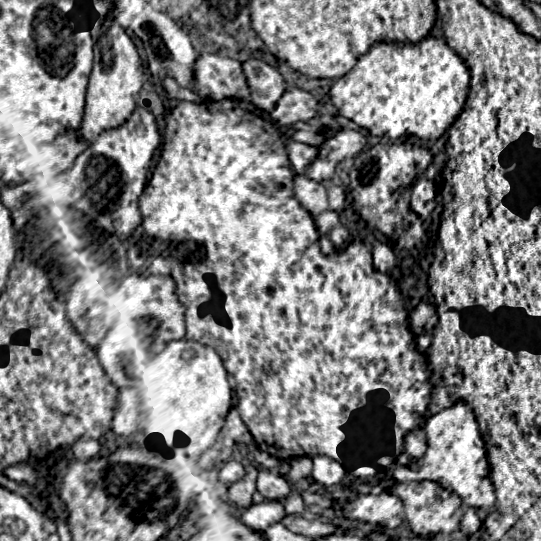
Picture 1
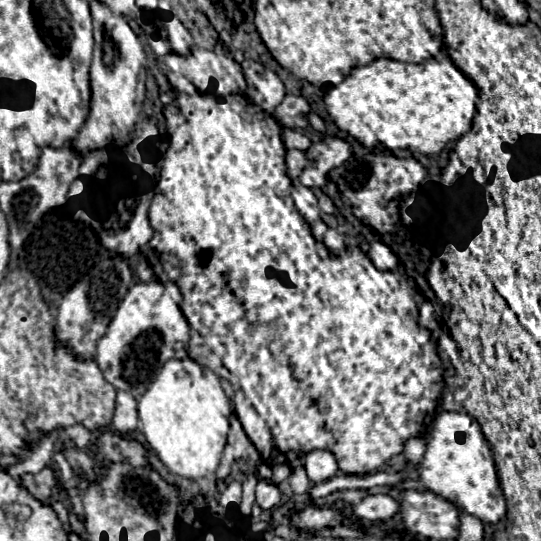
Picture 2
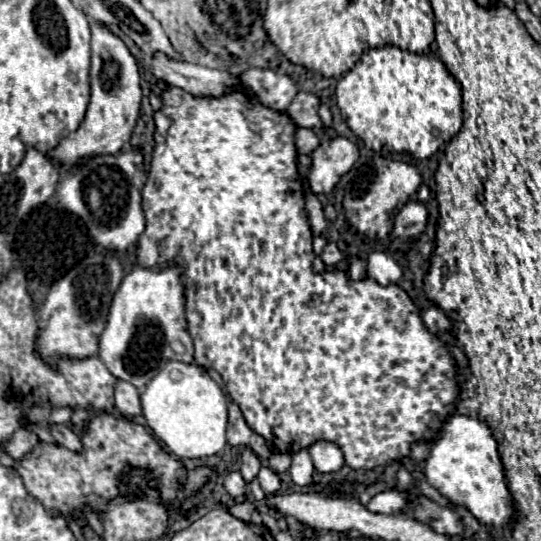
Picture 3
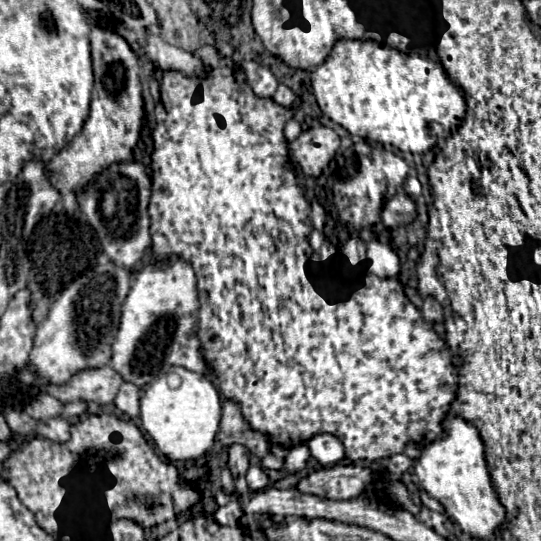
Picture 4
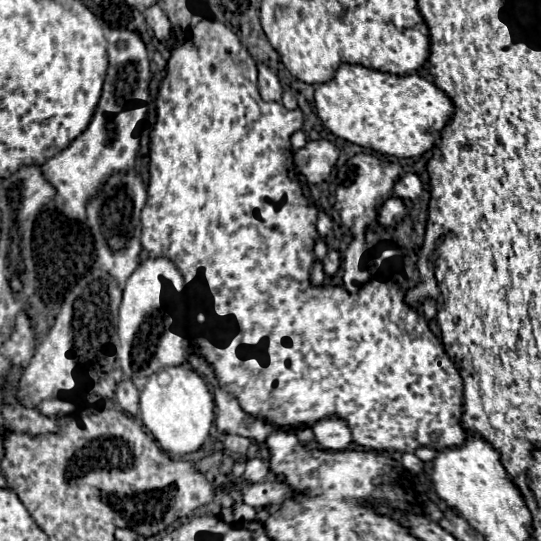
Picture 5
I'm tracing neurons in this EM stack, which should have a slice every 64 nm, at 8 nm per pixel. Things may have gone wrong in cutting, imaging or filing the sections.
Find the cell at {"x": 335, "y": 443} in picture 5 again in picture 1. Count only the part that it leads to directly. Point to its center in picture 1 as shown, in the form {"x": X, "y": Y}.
{"x": 327, "y": 471}

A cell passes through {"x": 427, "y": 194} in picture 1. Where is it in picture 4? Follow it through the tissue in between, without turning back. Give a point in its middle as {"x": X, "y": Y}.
{"x": 402, "y": 208}

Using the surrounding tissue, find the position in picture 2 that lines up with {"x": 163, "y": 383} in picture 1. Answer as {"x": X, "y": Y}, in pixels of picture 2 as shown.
{"x": 169, "y": 403}

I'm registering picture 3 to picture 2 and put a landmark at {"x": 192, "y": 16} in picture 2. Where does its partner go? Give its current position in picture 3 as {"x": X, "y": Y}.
{"x": 190, "y": 37}

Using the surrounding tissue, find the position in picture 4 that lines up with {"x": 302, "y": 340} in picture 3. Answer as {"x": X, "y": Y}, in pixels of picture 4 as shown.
{"x": 306, "y": 344}

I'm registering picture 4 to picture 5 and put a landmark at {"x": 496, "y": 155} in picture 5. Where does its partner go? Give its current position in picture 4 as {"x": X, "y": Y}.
{"x": 500, "y": 160}

